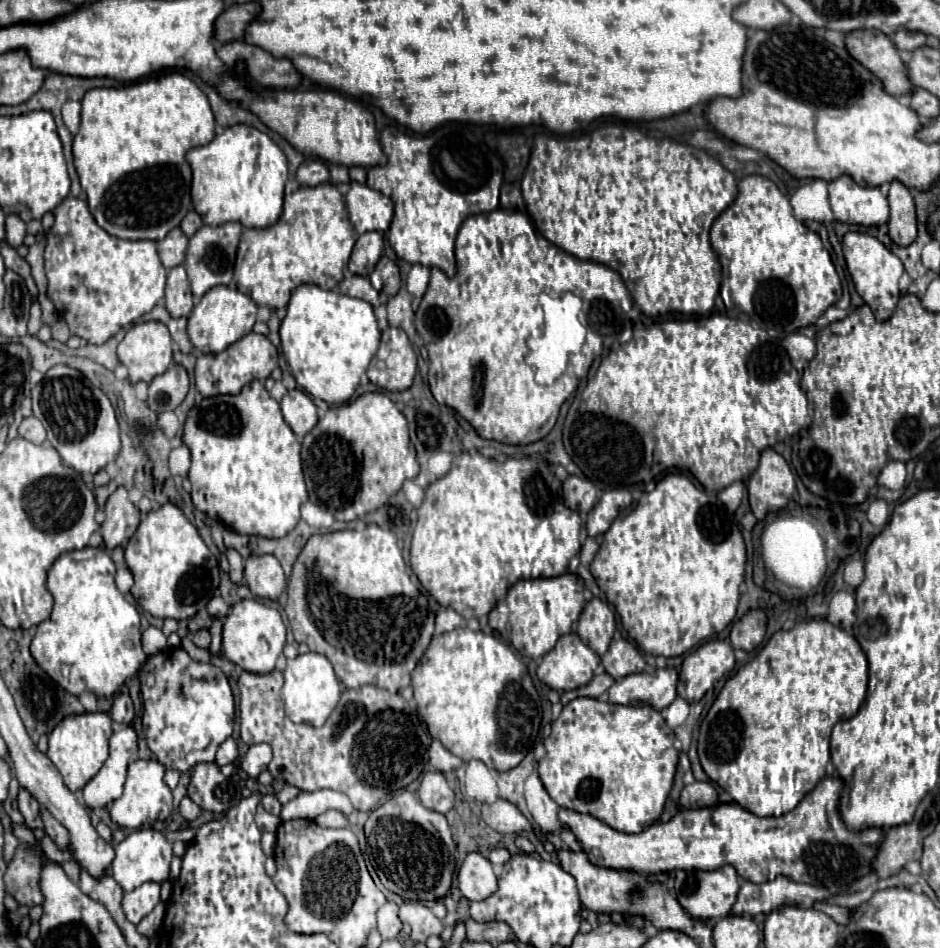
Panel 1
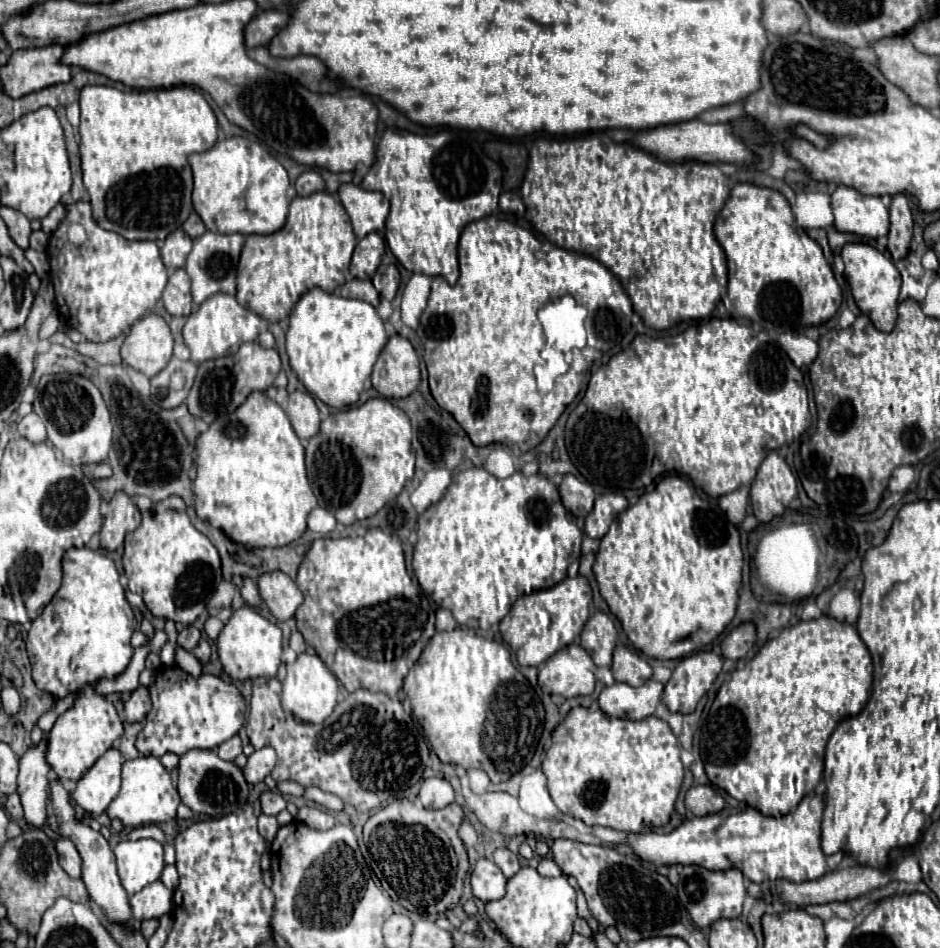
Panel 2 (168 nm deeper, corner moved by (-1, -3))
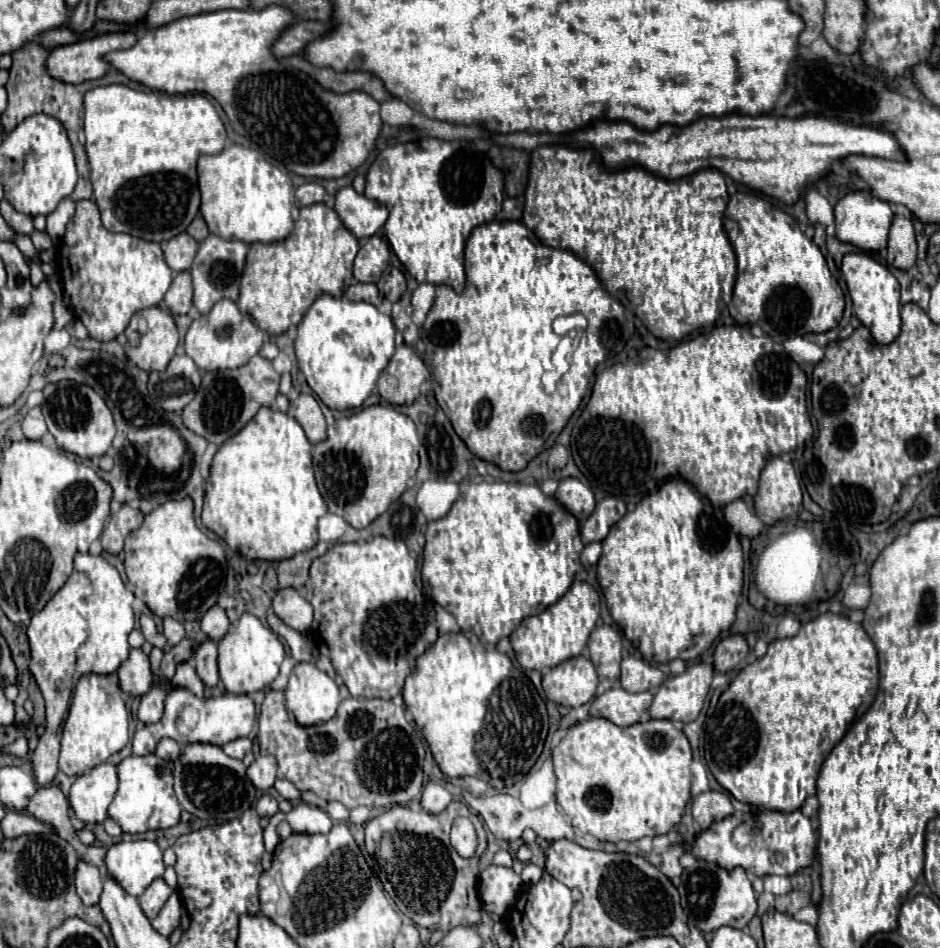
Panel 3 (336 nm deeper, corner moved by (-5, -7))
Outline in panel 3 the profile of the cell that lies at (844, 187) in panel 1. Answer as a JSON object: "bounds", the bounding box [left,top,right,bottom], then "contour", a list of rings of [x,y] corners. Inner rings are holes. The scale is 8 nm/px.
{"bounds":[835,191,893,251],"contour":[[[869,191],[849,193],[835,205],[835,225],[837,225],[837,239],[845,243],[853,243],[865,251],[879,251],[887,247],[889,227],[893,221],[893,211],[887,201],[873,197]]]}

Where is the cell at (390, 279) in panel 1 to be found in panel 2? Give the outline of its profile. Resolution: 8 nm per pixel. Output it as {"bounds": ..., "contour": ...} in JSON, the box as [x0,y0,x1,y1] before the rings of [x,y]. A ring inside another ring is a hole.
{"bounds":[372,265,400,301],"contour":[[[381,265],[372,277],[372,283],[378,293],[381,293],[381,297],[391,301],[399,288],[400,273],[394,265]]]}

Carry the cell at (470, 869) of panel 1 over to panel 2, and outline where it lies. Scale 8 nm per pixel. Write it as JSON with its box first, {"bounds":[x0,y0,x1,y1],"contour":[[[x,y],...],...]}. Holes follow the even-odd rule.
{"bounds":[471,859,507,901],"contour":[[[479,859],[471,873],[471,889],[473,895],[481,901],[497,901],[505,895],[507,877],[503,871],[489,859]]]}

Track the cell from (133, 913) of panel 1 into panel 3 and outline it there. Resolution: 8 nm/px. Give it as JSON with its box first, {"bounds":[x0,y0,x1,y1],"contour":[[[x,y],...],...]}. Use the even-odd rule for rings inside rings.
{"bounds":[137,877,173,919],"contour":[[[159,877],[145,889],[143,895],[137,897],[143,913],[147,915],[147,919],[155,919],[157,917],[157,913],[161,911],[161,907],[165,905],[165,901],[169,899],[171,893],[173,893],[173,889],[167,887],[167,883]]]}

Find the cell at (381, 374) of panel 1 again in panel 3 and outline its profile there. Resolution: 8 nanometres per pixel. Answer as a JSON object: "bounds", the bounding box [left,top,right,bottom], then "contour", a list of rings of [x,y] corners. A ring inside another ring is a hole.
{"bounds":[377,345,427,405],"contour":[[[399,345],[387,365],[387,373],[383,371],[377,381],[377,391],[391,405],[411,405],[419,395],[425,375],[427,367],[413,349]]]}

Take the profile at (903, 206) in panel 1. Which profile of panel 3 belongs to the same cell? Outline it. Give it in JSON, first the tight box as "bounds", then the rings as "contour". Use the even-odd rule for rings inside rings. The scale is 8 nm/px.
{"bounds":[887,215,917,269],"contour":[[[895,215],[889,231],[889,253],[887,253],[889,265],[897,269],[911,269],[917,261],[917,241],[913,223],[909,217]]]}

